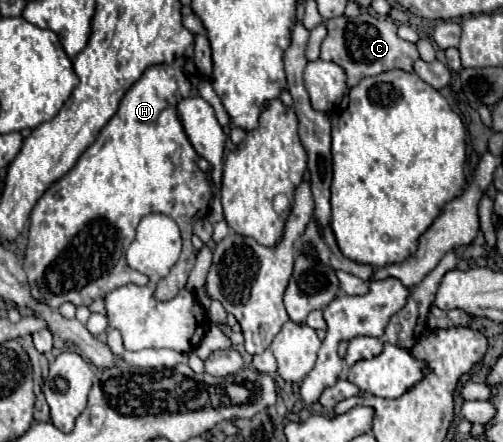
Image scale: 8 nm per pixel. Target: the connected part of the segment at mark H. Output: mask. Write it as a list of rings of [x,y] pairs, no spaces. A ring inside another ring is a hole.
[[[188,56],[178,58],[172,64],[154,64],[148,66],[142,78],[124,94],[118,112],[114,118],[100,130],[96,142],[78,158],[74,168],[56,180],[44,196],[36,202],[30,220],[30,236],[24,258],[24,268],[34,292],[34,298],[46,300],[50,308],[58,308],[64,302],[72,302],[76,306],[88,306],[96,294],[110,292],[126,282],[146,284],[148,278],[136,270],[130,270],[126,260],[122,258],[128,244],[134,240],[134,232],[138,222],[150,212],[162,212],[172,216],[178,222],[178,228],[184,238],[184,248],[180,260],[172,266],[170,274],[158,280],[156,296],[158,300],[170,300],[186,286],[188,272],[196,262],[192,238],[192,226],[196,220],[204,218],[210,210],[212,186],[208,176],[198,168],[198,152],[188,142],[188,136],[178,118],[176,104],[180,98],[196,96],[198,90],[198,70],[194,68]],[[106,278],[104,290],[100,292],[98,284]]]

